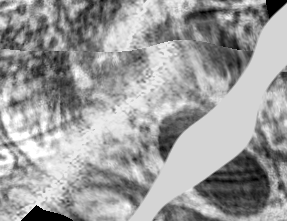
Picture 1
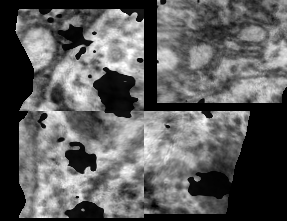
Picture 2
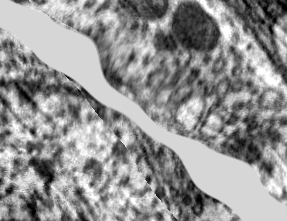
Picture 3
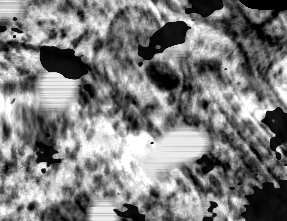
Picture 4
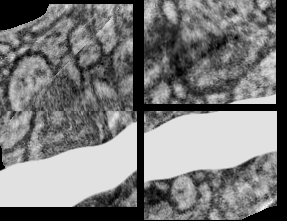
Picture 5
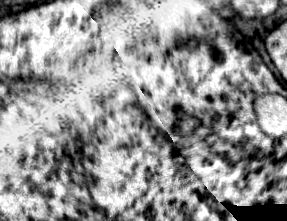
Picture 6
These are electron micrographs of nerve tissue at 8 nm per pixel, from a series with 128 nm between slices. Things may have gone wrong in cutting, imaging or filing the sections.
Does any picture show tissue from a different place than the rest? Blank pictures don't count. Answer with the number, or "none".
5

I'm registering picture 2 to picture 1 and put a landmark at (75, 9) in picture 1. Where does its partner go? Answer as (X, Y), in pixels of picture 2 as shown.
(251, 94)

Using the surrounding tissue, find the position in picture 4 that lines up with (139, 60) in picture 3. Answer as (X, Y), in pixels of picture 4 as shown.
(144, 91)

